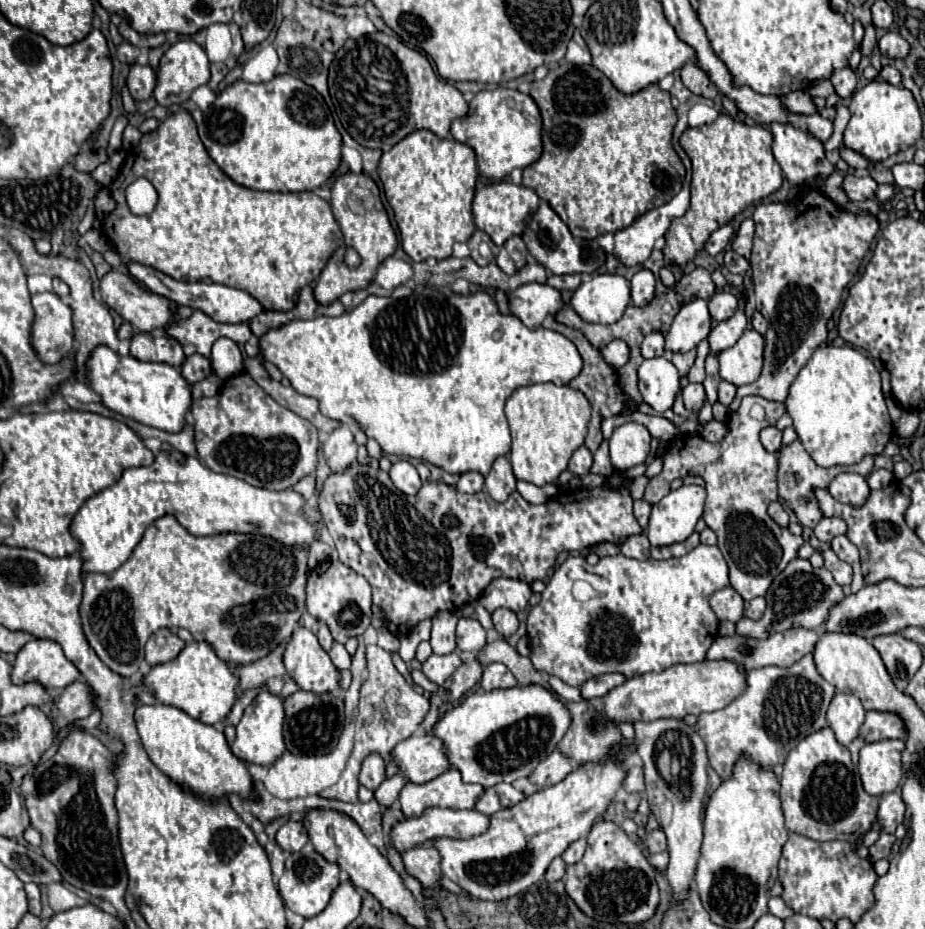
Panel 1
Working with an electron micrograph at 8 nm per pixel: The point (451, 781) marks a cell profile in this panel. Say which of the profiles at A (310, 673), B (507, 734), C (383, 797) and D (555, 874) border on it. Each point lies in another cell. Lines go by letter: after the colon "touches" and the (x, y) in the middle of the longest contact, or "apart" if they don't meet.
A: apart
B: touches (465, 781)
C: touches (400, 791)
D: apart

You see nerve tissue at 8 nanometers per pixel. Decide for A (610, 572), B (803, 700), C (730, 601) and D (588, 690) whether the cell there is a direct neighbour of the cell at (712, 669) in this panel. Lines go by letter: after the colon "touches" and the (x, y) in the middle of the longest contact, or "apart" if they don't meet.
A: touches (665, 669)
B: touches (730, 702)
C: apart
D: touches (611, 689)

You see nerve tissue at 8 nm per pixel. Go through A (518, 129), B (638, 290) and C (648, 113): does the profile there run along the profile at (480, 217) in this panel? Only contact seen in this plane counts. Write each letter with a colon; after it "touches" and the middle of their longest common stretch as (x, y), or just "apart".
A: touches (497, 180)
B: apart
C: touches (532, 189)

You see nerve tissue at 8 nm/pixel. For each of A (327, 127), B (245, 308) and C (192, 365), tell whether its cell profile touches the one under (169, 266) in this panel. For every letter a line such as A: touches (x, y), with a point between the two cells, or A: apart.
A: touches (232, 179)
B: touches (197, 280)
C: apart

